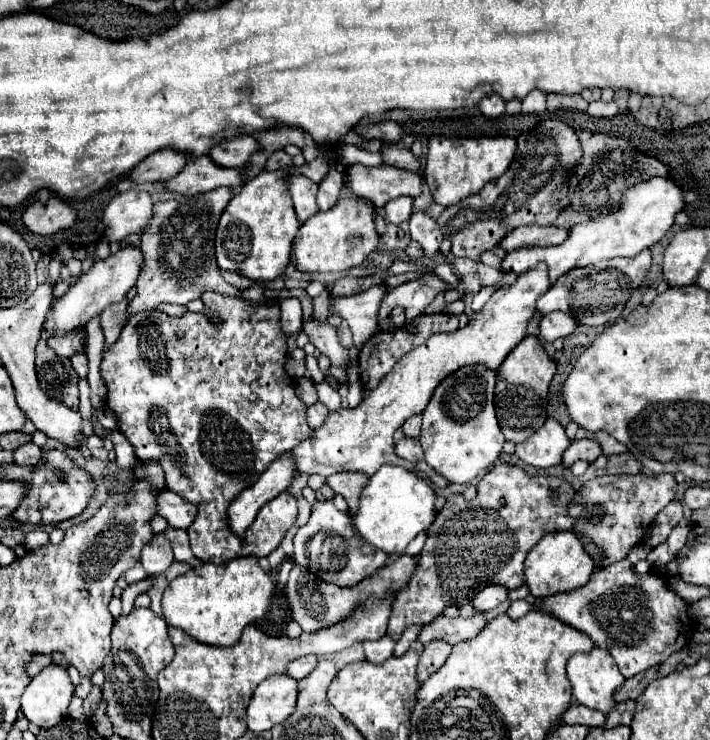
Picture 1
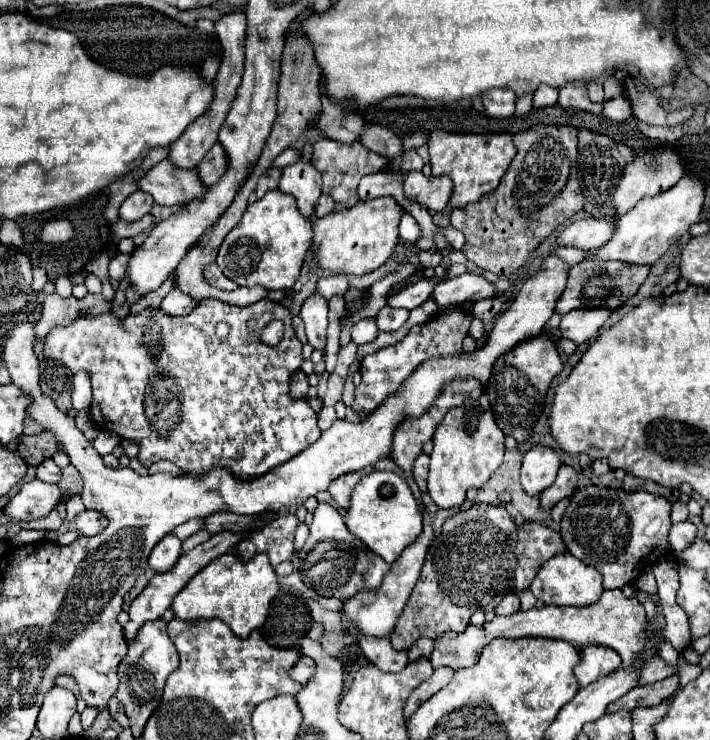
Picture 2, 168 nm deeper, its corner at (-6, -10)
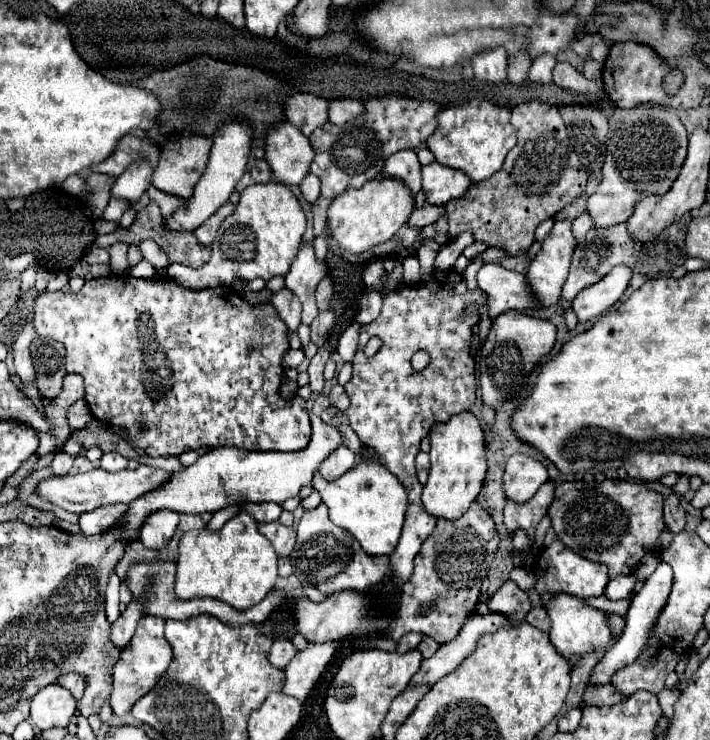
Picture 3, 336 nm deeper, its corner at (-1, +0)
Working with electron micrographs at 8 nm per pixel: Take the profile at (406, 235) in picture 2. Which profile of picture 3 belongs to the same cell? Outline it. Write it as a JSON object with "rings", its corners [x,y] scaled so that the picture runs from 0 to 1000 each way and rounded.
{"rings":[[[601,277],[601,280],[585,282],[582,291],[576,293],[573,304],[576,304],[576,307],[587,307],[587,309],[593,309],[593,307],[599,307],[599,304],[613,301],[624,288],[627,288],[627,280],[615,280],[615,277],[610,280],[610,277]]]}

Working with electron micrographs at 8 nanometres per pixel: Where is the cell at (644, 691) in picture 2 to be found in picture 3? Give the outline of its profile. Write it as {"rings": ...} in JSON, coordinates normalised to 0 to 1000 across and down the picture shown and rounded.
{"rings":[[[844,926],[844,931],[827,931],[821,939],[824,953],[866,953],[877,945],[877,939],[863,926]]]}

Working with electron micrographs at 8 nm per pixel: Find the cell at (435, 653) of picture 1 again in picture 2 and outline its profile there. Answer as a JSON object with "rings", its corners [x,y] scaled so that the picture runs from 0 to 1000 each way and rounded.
{"rings":[[[620,901],[608,909],[606,918],[600,918],[589,931],[583,931],[583,936],[577,939],[577,945],[572,947],[572,955],[569,955],[569,969],[575,972],[600,945],[606,945],[611,936],[617,936],[623,928],[628,928],[637,915],[639,915],[642,907],[637,907],[634,901]]]}

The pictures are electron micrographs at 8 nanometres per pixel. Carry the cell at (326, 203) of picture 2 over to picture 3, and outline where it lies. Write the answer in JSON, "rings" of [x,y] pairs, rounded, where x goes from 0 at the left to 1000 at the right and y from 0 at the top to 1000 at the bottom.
{"rings":[[[432,234],[432,239],[424,245],[421,255],[424,255],[424,264],[430,266],[432,274],[444,274],[444,269],[452,264],[452,258],[449,258],[449,242],[441,234]]]}

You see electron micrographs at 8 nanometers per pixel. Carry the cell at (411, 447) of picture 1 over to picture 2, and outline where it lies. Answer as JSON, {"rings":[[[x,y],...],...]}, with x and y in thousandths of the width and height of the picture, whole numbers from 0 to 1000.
{"rings":[[[592,612],[583,623],[583,631],[580,631],[580,645],[583,650],[589,653],[589,658],[594,664],[600,664],[600,645],[603,645],[603,626],[606,626],[606,618],[600,612]]]}

